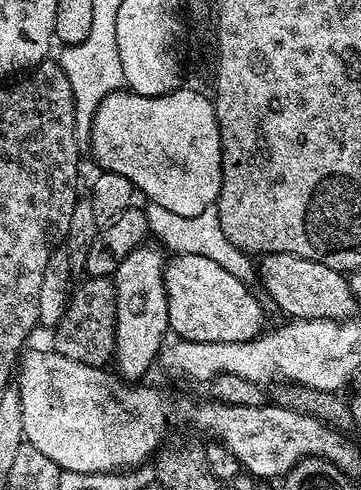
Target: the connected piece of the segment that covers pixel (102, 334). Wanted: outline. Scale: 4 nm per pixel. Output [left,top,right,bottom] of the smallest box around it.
[53,276,118,366]

